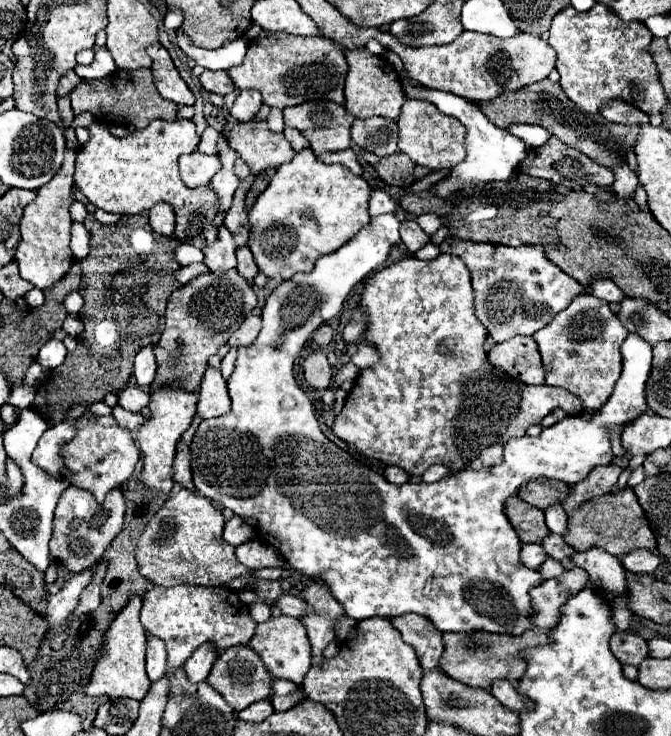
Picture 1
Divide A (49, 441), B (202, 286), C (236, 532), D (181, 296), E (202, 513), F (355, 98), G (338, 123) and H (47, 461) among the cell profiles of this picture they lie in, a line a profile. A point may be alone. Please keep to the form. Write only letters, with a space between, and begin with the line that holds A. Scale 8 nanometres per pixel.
A H
B D
C
E
F
G

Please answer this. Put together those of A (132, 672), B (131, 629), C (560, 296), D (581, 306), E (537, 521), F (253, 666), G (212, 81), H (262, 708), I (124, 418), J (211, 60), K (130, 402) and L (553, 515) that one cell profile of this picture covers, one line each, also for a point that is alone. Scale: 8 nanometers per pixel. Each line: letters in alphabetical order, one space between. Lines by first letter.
A B
C
D
E
F
G
H
I
J
K
L

